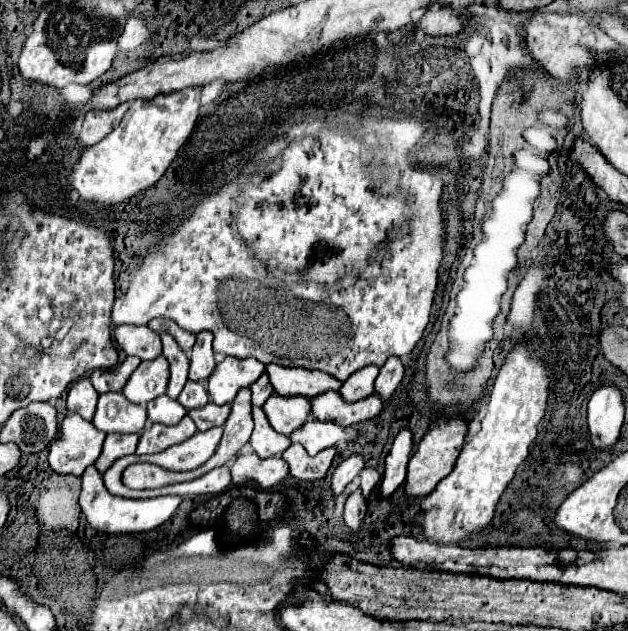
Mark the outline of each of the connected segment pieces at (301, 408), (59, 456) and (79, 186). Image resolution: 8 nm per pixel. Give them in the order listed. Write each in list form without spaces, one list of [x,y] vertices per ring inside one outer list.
[[[273,394],[269,402],[265,402],[263,412],[267,414],[267,420],[275,432],[289,436],[293,430],[303,426],[305,420],[309,418],[311,414],[309,398],[303,398],[303,396],[285,398],[285,396]]]
[[[69,414],[59,426],[59,436],[49,446],[49,464],[59,474],[81,476],[101,454],[105,434],[79,414]]]
[[[195,86],[171,94],[159,94],[151,100],[131,102],[121,124],[101,142],[83,152],[81,160],[75,164],[71,188],[77,190],[83,200],[111,206],[153,186],[193,132],[199,116],[201,90],[201,86]]]

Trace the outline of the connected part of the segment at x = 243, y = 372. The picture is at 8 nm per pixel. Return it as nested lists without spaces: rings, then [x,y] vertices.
[[[227,356],[221,364],[215,366],[213,374],[207,380],[207,392],[211,402],[227,404],[233,402],[241,388],[251,386],[257,376],[265,372],[265,364],[255,358],[231,358]]]

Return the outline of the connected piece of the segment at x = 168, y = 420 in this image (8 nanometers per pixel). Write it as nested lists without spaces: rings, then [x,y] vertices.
[[[159,396],[147,404],[147,418],[151,422],[161,422],[161,424],[177,424],[187,410],[177,402],[171,400],[169,396]]]

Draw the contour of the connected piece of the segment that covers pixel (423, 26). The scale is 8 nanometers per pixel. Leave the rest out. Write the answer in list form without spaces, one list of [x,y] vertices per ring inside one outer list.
[[[443,6],[439,10],[427,10],[425,16],[419,20],[417,28],[429,36],[457,34],[463,28],[463,18],[455,10]]]

